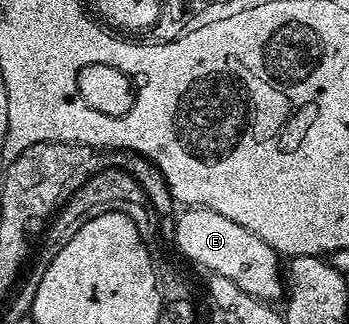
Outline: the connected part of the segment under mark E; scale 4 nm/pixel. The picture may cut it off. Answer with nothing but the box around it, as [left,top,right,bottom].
[173,206,285,303]

